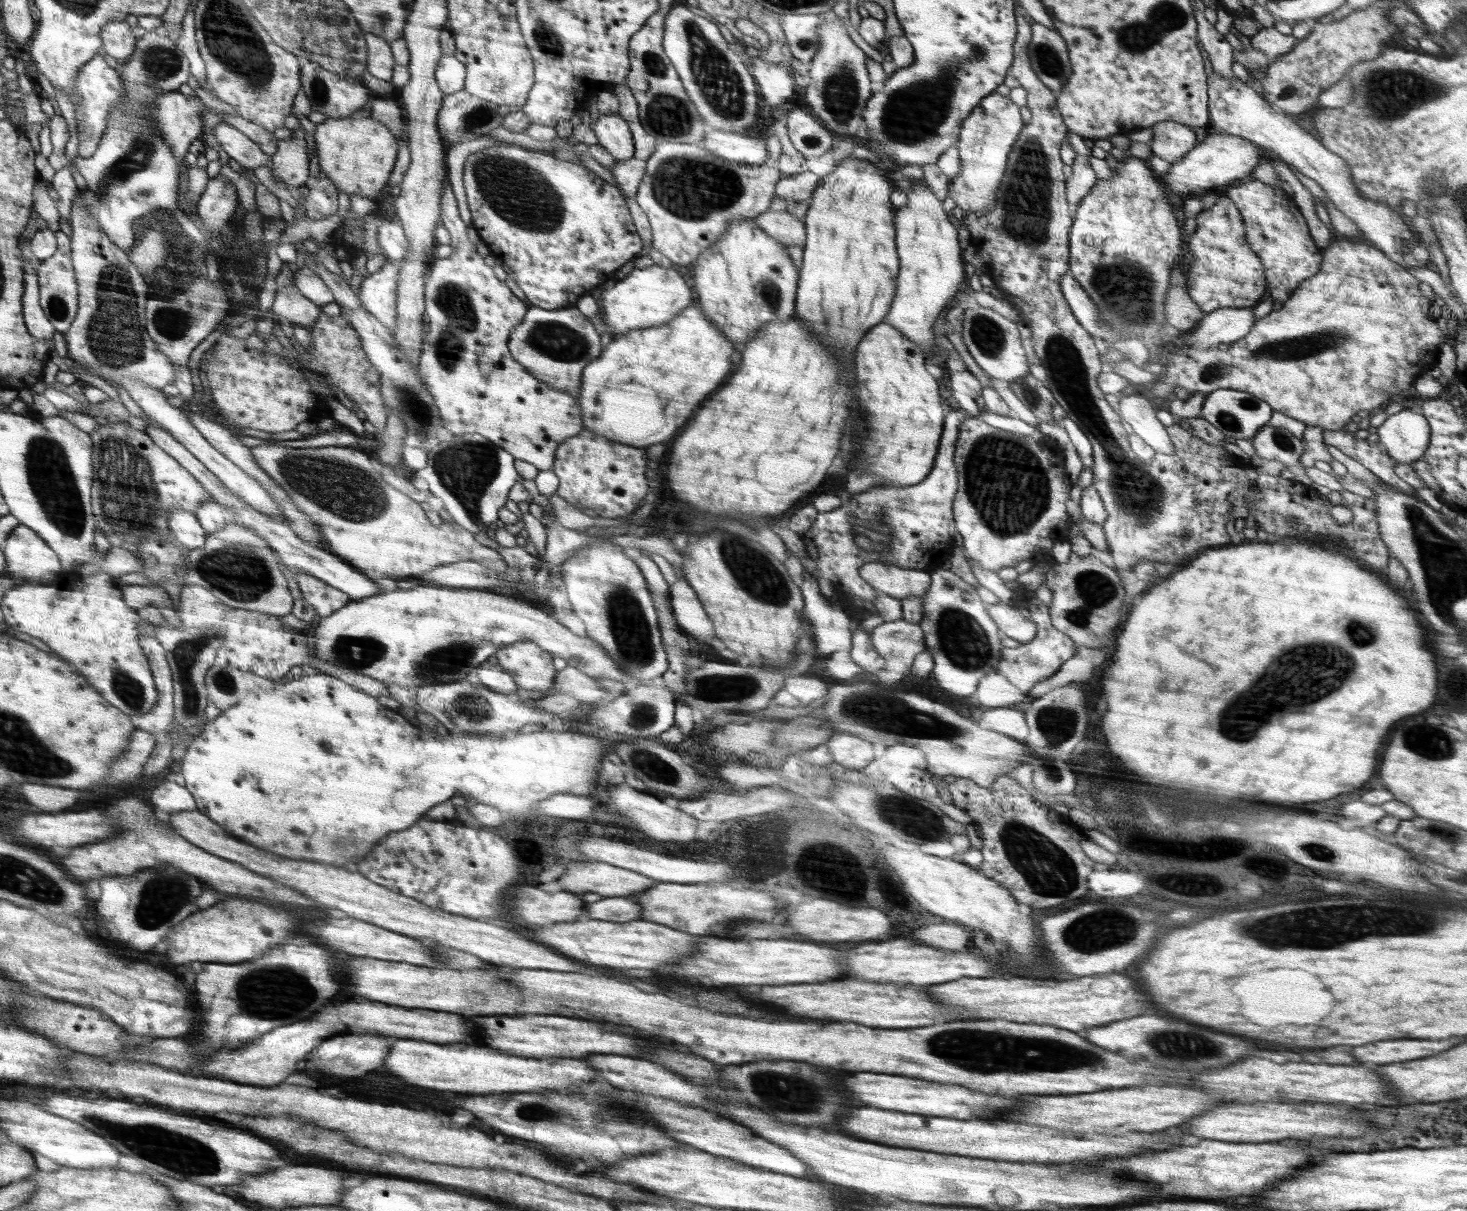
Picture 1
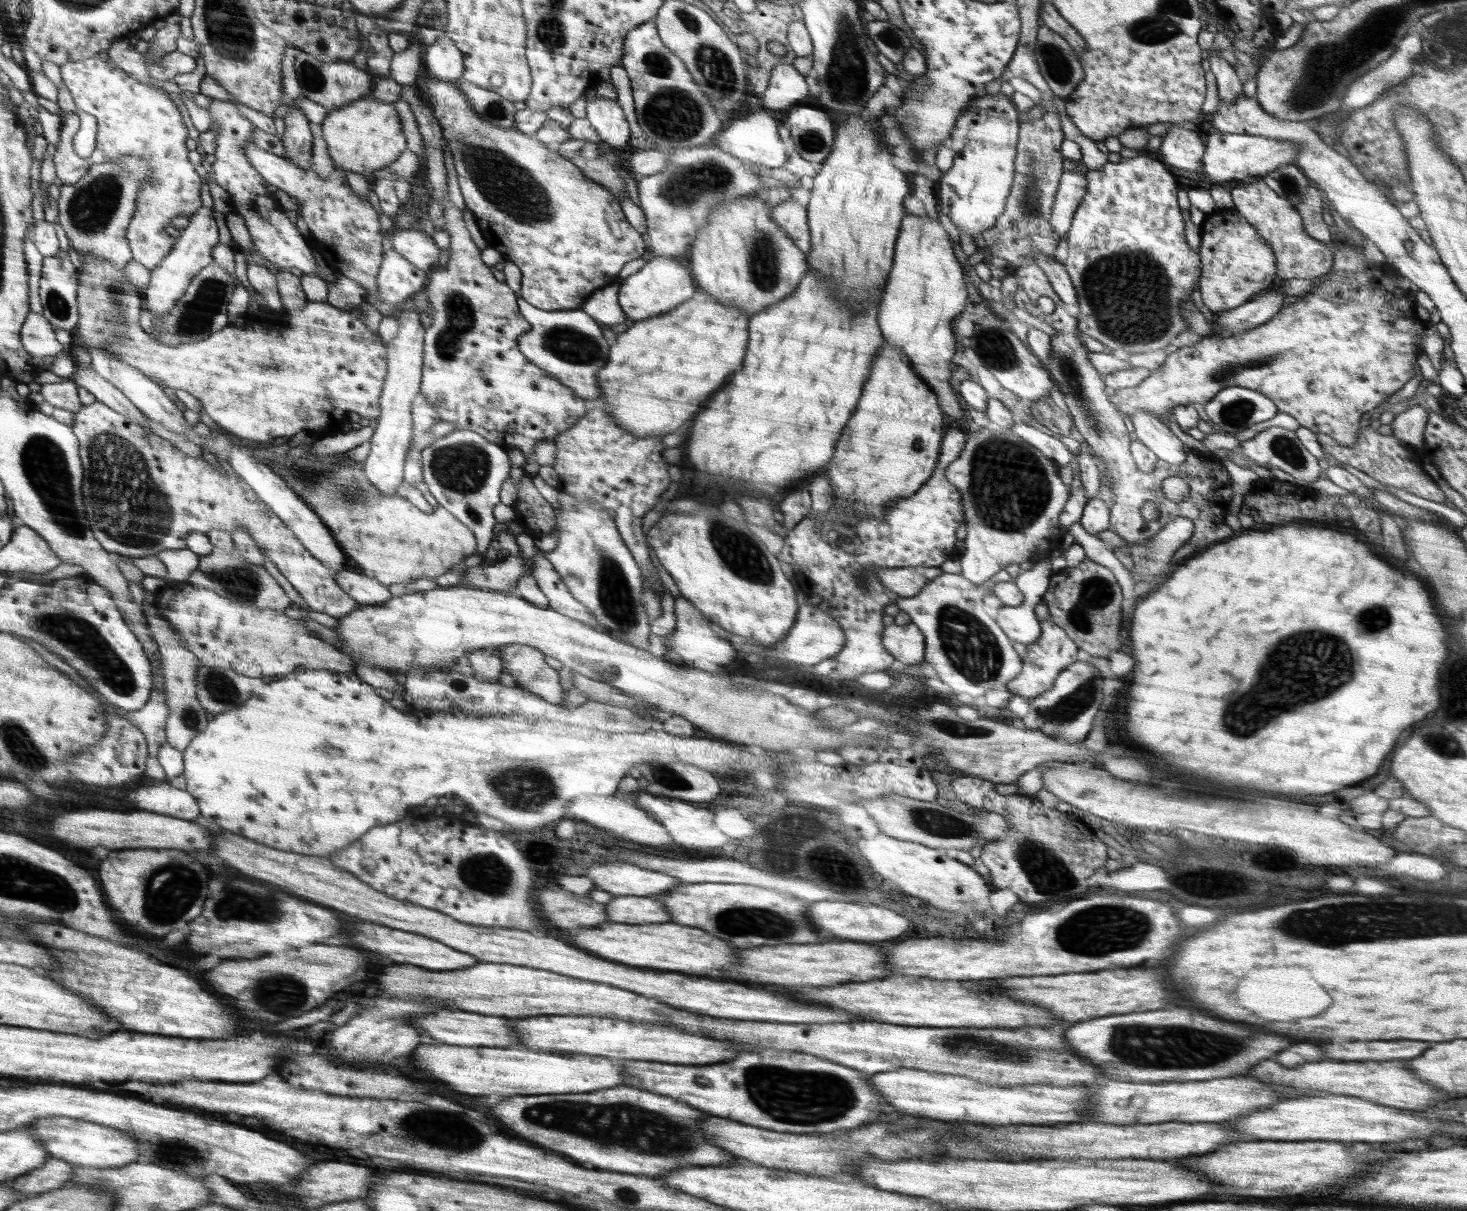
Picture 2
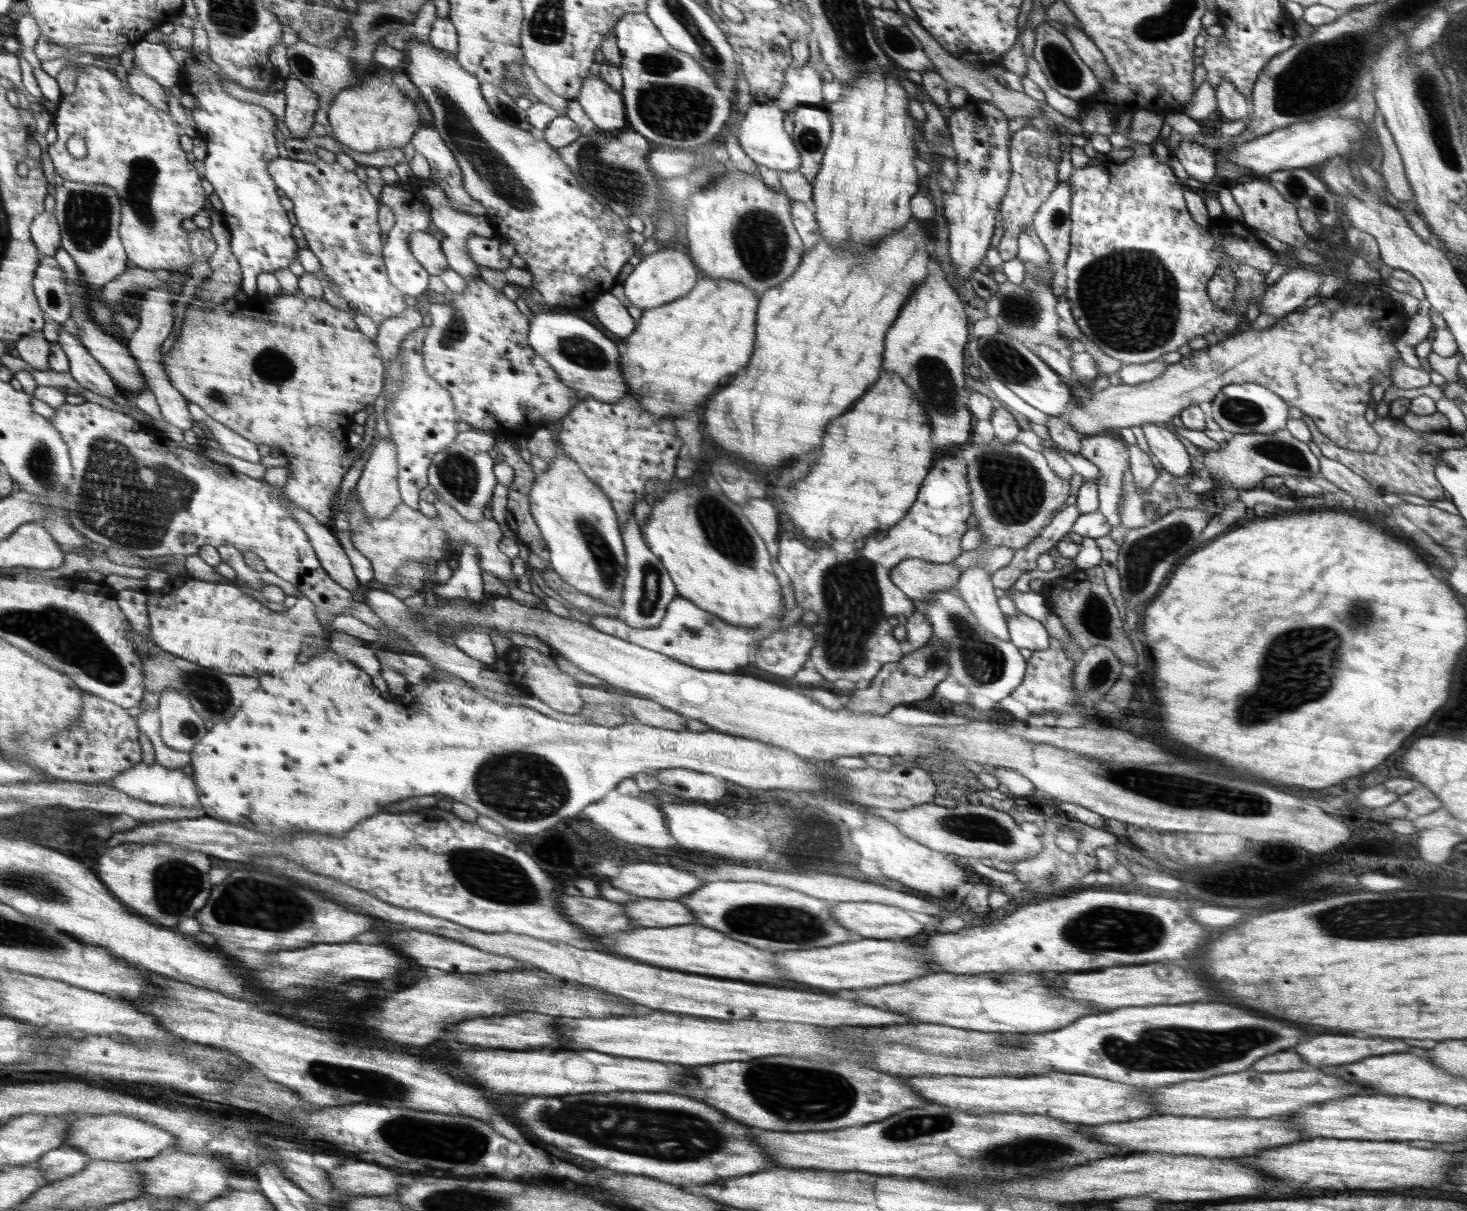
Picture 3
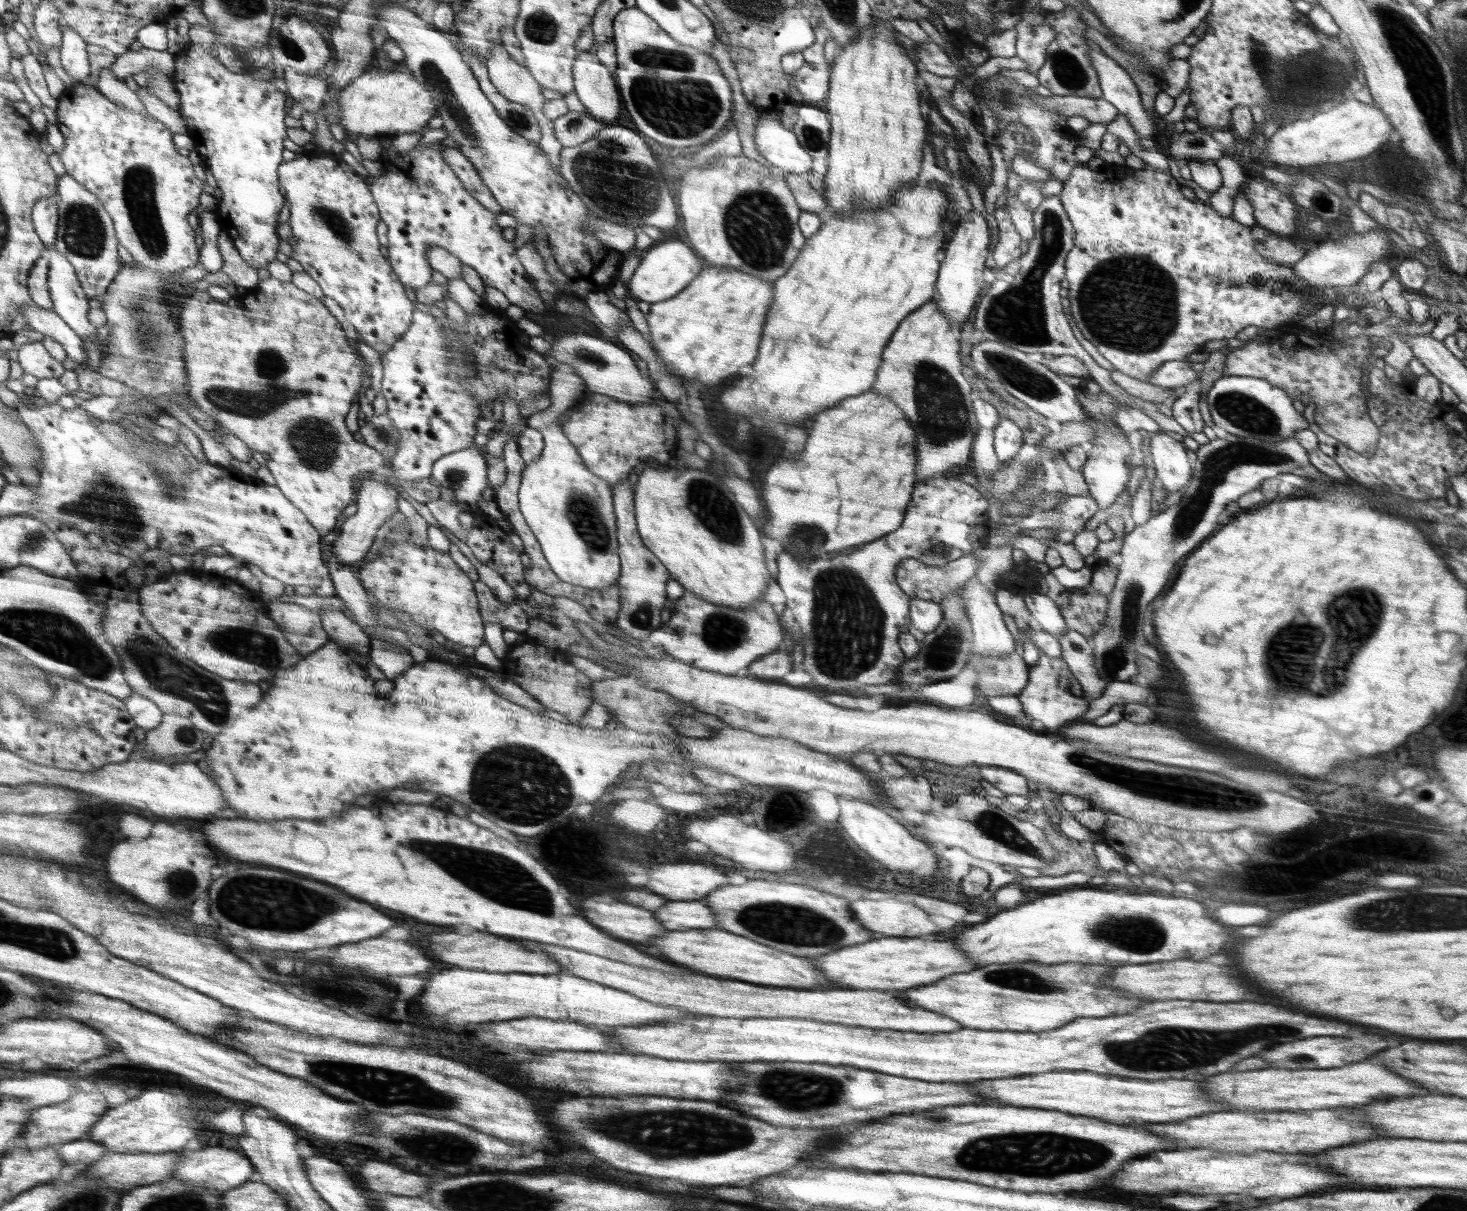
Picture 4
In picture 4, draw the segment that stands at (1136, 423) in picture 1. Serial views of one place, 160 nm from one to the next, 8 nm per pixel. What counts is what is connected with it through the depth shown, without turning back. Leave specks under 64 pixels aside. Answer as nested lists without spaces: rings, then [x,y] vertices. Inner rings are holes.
[[[1171,431],[1158,432],[1150,441],[1150,453],[1156,474],[1168,492],[1182,490],[1192,478],[1191,464],[1186,457],[1186,445]]]

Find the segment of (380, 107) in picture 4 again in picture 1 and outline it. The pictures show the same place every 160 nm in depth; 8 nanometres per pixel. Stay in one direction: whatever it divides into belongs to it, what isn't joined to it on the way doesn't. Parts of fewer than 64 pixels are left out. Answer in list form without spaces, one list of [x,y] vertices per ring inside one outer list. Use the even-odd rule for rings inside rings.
[[[369,114],[361,116],[349,116],[348,118],[339,118],[338,120],[326,119],[323,123],[315,125],[315,146],[318,154],[318,164],[320,171],[330,177],[338,191],[345,191],[350,197],[360,195],[360,197],[378,199],[378,194],[382,188],[386,188],[386,182],[391,179],[392,168],[398,162],[398,152],[400,148],[399,140],[390,131],[383,121],[376,120]]]

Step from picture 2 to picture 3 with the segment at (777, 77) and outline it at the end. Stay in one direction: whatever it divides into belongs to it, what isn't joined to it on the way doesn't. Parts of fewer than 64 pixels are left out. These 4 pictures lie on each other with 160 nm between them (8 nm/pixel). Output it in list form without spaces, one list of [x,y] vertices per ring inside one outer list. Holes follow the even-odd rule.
[[[804,65],[796,69],[790,66],[785,70],[784,86],[775,100],[784,111],[794,111],[798,106],[816,104],[822,100],[822,80],[811,66]]]

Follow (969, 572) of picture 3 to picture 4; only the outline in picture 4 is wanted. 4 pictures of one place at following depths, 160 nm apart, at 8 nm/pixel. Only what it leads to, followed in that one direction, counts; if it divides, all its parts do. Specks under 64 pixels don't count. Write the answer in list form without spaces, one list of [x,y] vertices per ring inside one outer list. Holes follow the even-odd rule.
[[[976,578],[962,588],[965,613],[973,630],[975,653],[978,656],[1008,656],[1016,650],[1014,637],[1004,623],[1004,615],[993,595]]]

